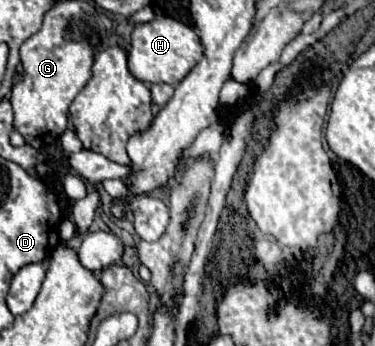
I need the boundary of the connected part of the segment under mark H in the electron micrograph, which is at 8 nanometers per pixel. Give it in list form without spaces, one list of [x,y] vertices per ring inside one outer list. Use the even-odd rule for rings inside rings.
[[[173,17],[153,19],[149,23],[135,25],[131,31],[131,51],[129,51],[129,71],[139,81],[153,83],[179,83],[203,57],[203,45],[197,33],[185,23]]]

